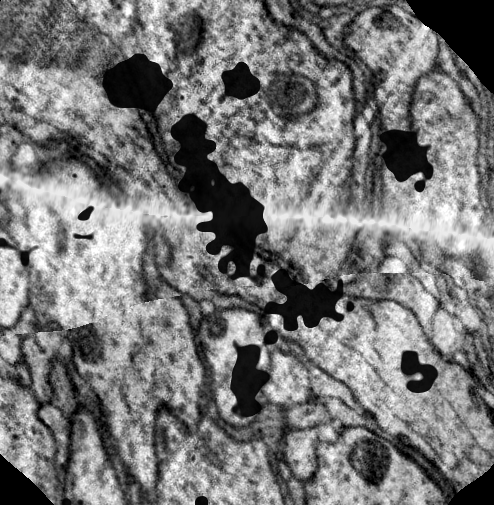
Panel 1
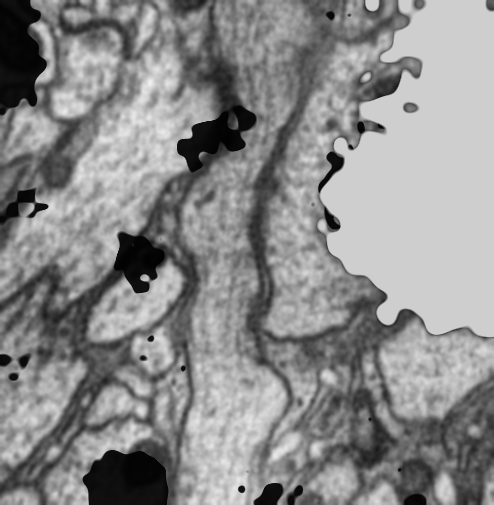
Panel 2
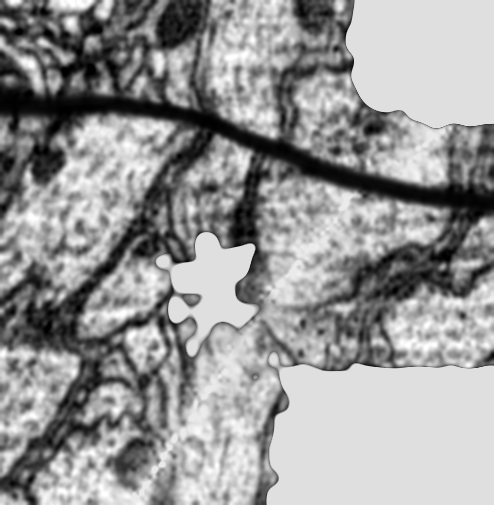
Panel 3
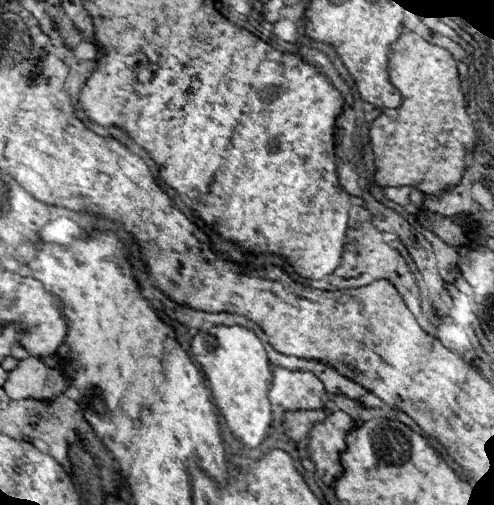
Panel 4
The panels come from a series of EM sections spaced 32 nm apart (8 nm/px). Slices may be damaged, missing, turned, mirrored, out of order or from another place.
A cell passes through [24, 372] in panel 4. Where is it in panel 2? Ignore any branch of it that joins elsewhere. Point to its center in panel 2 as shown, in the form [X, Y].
[32, 131]

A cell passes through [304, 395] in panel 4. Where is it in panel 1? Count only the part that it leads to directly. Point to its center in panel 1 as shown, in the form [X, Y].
[290, 384]

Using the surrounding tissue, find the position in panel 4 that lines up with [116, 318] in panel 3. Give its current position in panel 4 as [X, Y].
[258, 400]

